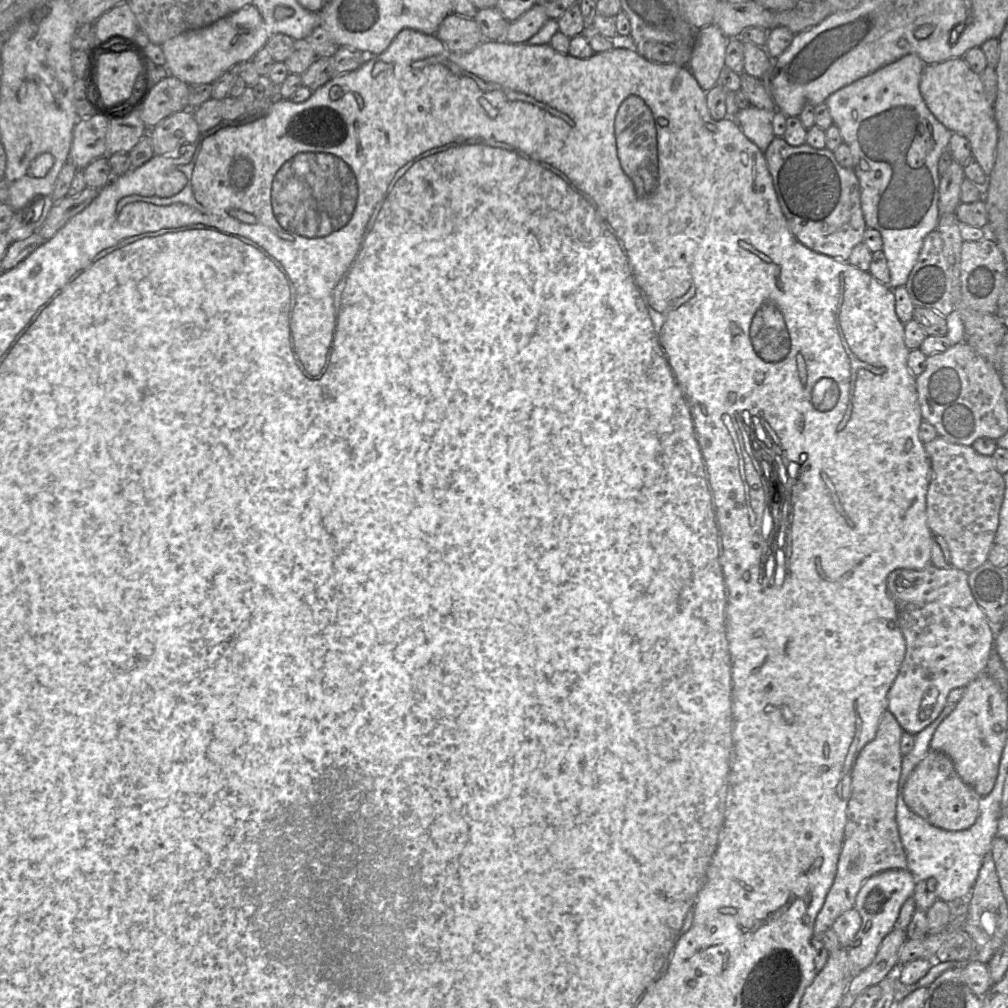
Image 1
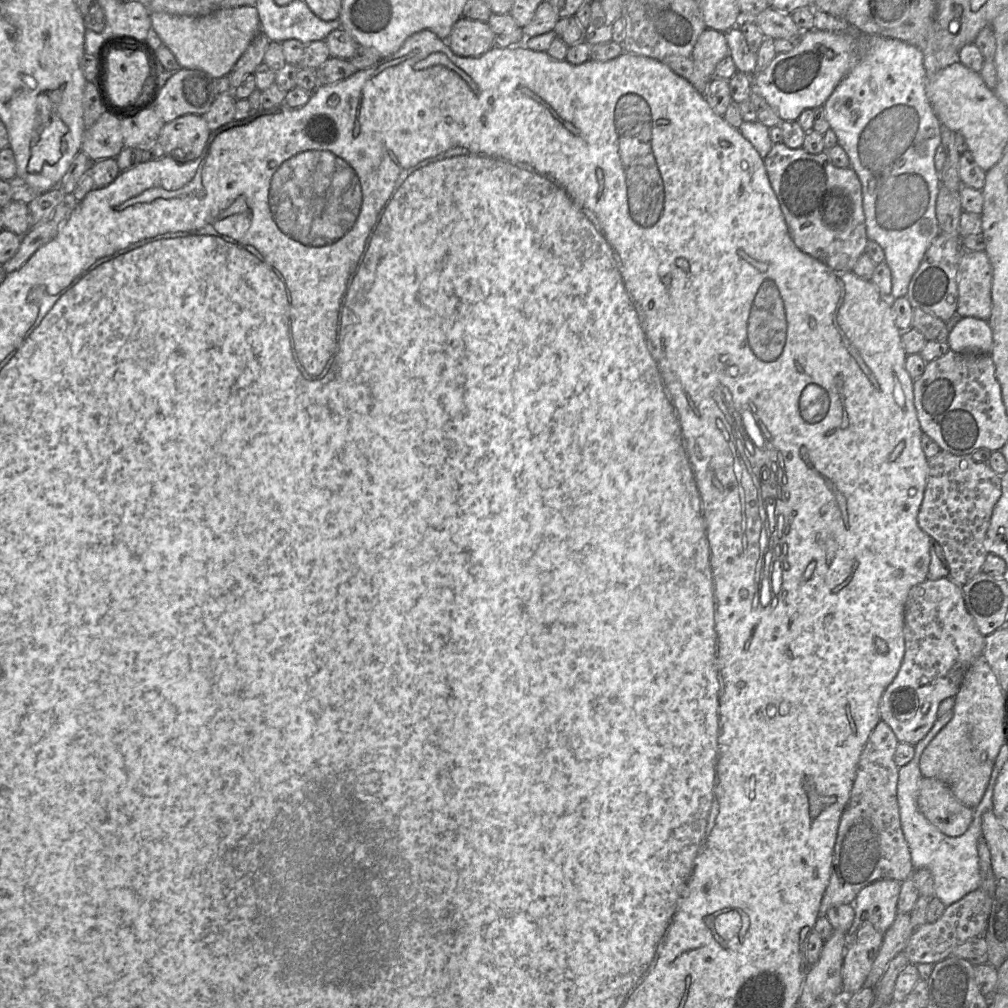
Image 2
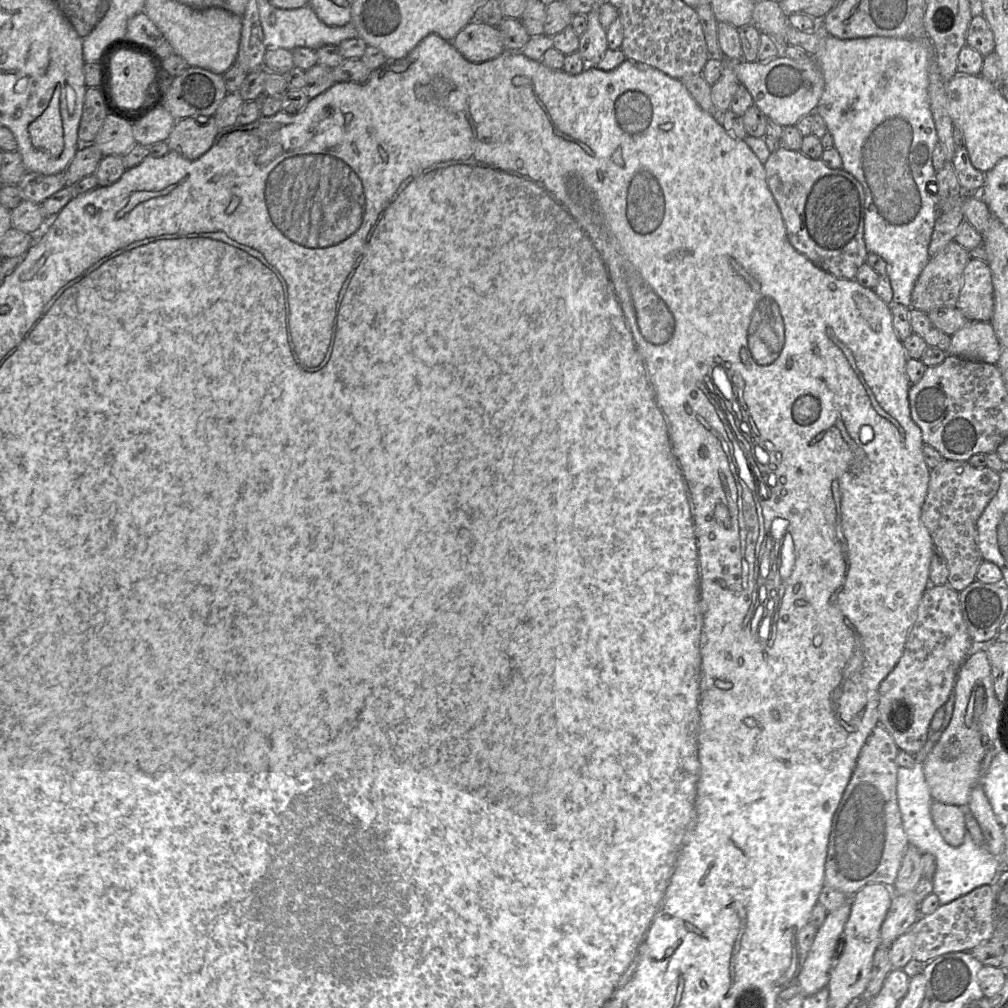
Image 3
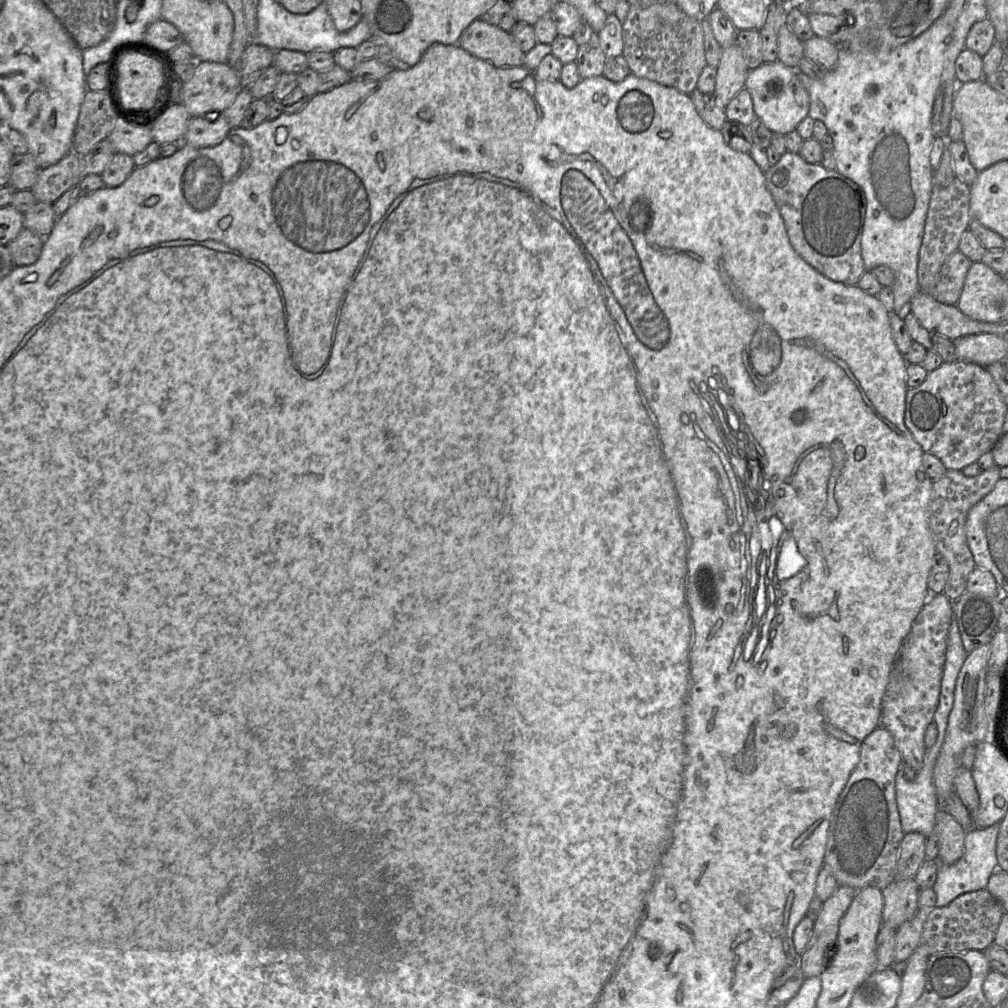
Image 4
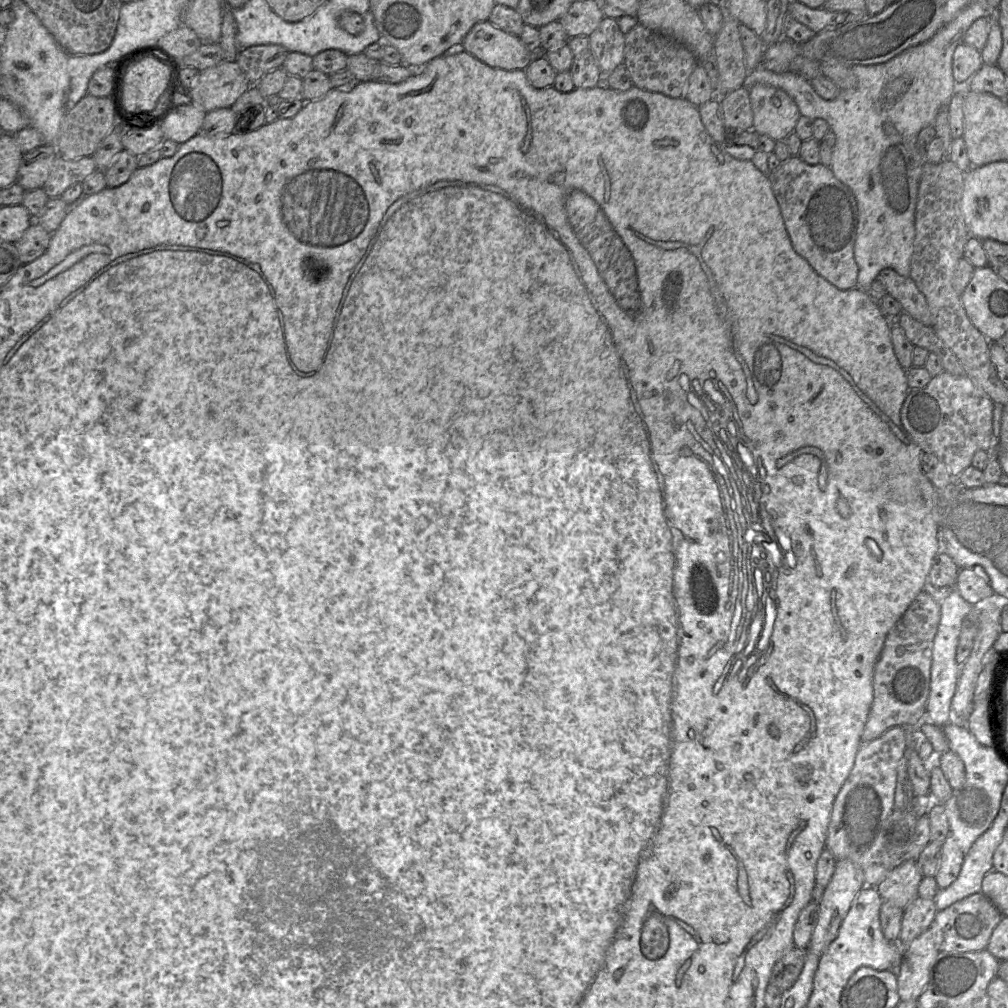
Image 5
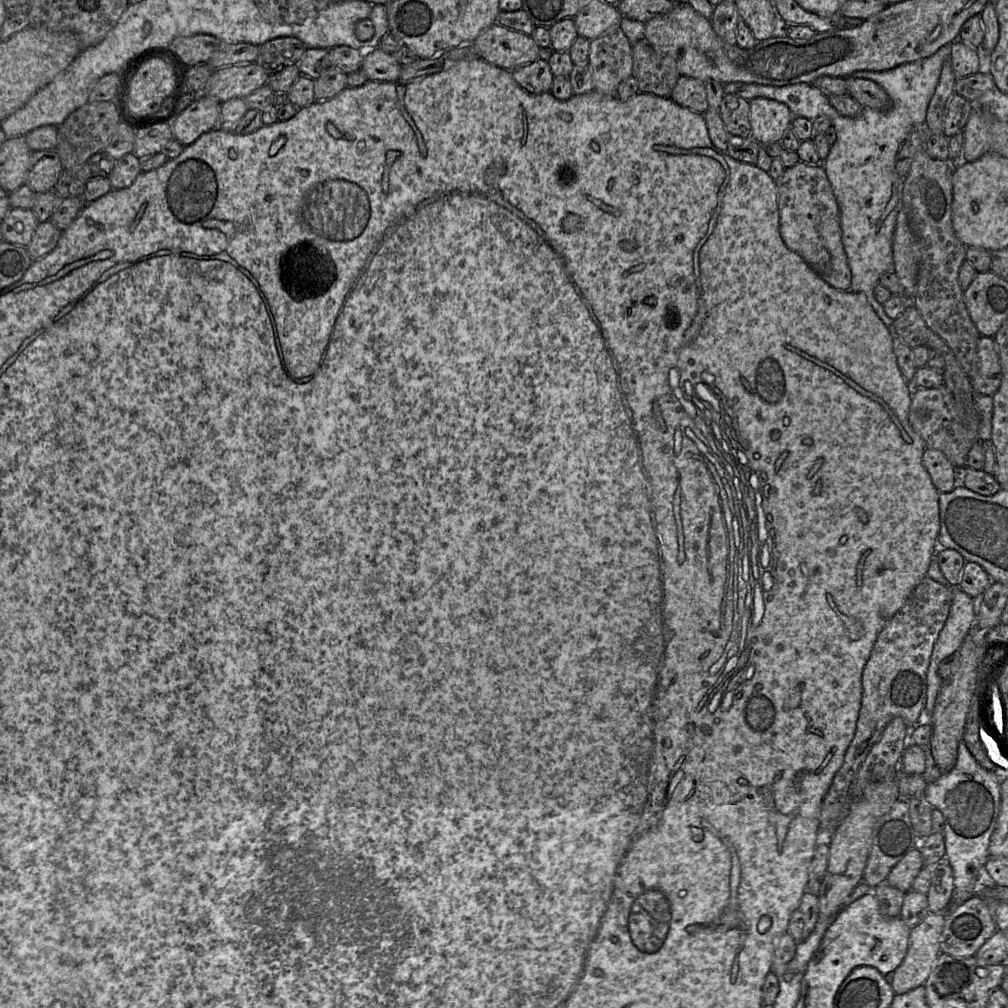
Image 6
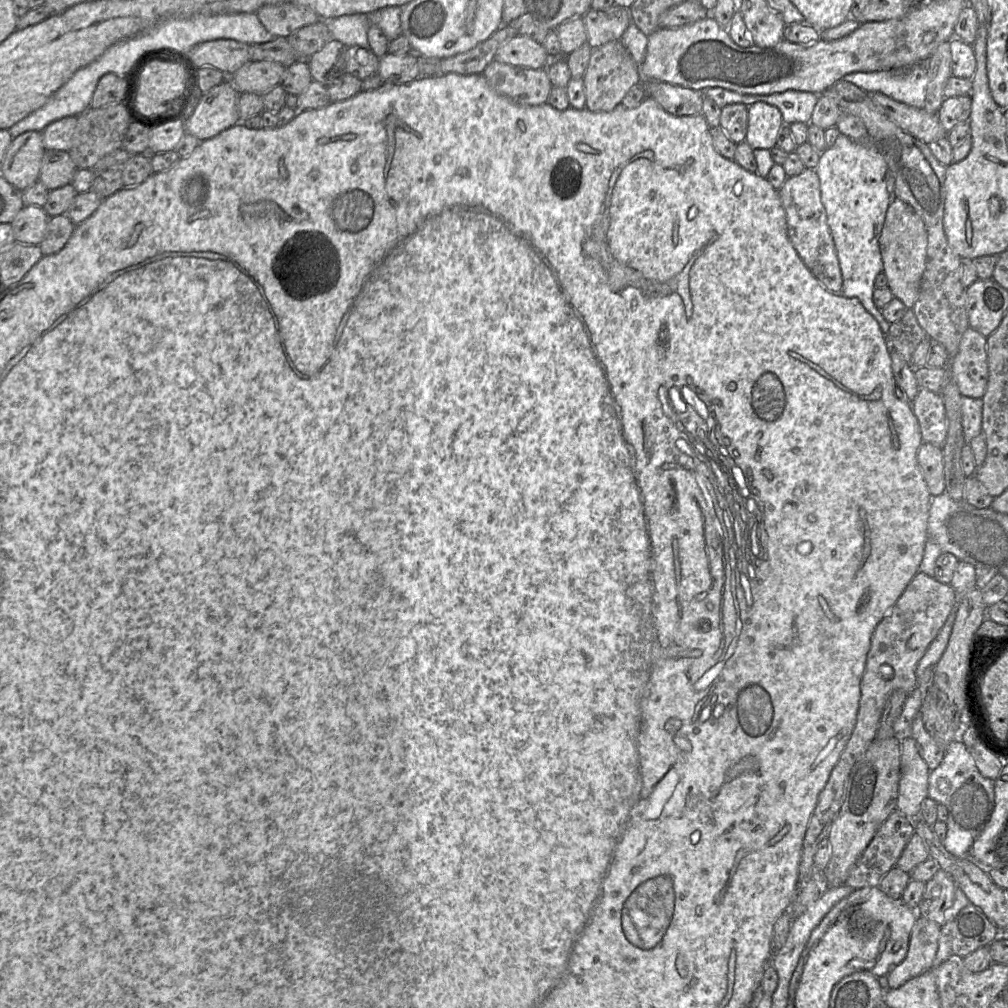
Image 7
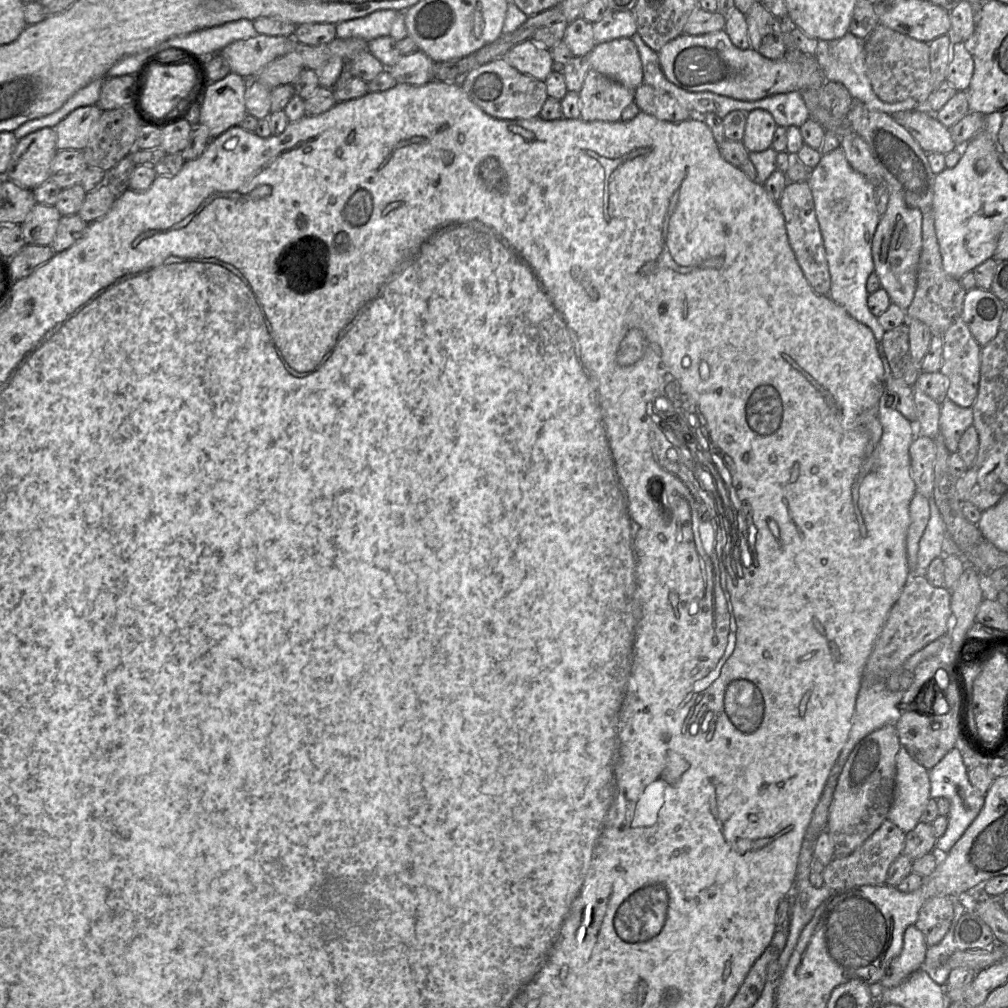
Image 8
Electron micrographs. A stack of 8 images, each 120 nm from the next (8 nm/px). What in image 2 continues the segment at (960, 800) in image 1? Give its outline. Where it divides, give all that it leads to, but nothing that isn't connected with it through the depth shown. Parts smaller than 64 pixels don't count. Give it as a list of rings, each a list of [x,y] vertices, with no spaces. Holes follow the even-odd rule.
[[[921,778],[917,805],[927,820],[950,837],[962,835],[973,818],[973,808],[960,802],[941,780]]]

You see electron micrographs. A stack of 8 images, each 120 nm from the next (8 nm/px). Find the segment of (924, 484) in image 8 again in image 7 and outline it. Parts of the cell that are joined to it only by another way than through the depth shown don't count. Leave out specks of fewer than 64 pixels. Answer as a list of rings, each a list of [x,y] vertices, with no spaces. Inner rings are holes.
[[[923,442],[918,450],[918,463],[932,496],[946,491],[943,451],[931,443]]]

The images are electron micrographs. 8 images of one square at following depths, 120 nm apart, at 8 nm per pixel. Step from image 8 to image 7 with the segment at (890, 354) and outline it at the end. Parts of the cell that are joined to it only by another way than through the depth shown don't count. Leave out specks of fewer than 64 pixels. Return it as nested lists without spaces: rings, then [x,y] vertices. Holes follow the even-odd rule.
[[[907,309],[900,320],[890,324],[888,334],[893,349],[907,362],[911,362],[912,355],[919,343],[929,338],[919,325],[912,309]]]

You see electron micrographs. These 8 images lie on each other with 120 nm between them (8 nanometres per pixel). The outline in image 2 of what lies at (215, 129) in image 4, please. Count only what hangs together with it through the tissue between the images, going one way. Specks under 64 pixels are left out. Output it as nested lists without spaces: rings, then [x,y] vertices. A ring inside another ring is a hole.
[[[187,114],[165,123],[157,141],[165,155],[189,162],[202,154],[211,132],[202,115]]]

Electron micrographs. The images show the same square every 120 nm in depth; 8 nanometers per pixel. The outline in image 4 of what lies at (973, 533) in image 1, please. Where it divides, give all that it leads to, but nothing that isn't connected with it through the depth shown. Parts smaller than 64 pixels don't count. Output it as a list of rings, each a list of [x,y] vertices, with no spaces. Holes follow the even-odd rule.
[[[994,466],[974,477],[967,477],[962,471],[946,470],[945,474],[939,480],[933,482],[929,525],[936,551],[945,558],[949,567],[949,578],[943,593],[952,601],[956,601],[966,592],[968,577],[976,568],[965,532],[968,512],[993,490],[999,479],[1000,468]]]

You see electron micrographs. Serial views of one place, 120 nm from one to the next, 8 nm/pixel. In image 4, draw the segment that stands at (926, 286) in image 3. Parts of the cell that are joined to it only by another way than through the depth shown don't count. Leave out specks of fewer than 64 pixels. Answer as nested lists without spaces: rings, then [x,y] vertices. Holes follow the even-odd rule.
[[[959,250],[952,253],[944,262],[940,277],[932,296],[946,305],[956,305],[972,262]]]

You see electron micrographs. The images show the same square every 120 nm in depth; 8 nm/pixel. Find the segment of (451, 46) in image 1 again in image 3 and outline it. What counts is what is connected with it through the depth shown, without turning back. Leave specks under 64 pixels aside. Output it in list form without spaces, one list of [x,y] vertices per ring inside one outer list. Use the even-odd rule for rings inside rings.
[[[475,20],[458,32],[452,44],[465,59],[473,63],[492,60],[507,52],[498,27]]]

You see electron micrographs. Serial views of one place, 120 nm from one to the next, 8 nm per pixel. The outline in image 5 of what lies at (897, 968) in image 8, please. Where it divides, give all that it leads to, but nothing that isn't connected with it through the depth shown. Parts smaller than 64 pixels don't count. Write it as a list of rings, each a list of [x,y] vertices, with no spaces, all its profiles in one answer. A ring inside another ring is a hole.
[[[930,927],[902,948],[897,977],[901,1001],[917,1001],[928,983],[931,965],[939,952],[937,937]]]

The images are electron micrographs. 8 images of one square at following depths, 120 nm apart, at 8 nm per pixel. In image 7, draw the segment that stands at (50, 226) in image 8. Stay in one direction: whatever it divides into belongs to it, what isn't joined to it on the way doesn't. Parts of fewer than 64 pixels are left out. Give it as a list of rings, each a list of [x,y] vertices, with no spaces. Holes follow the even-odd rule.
[[[25,205],[11,223],[15,241],[39,245],[45,237],[49,219],[43,207]]]

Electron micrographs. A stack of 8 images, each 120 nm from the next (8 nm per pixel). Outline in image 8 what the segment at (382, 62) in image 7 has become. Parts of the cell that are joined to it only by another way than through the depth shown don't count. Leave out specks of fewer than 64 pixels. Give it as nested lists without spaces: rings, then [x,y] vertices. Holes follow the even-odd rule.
[[[417,51],[402,55],[396,64],[386,70],[389,70],[397,83],[423,85],[434,79],[433,66],[431,58]]]

